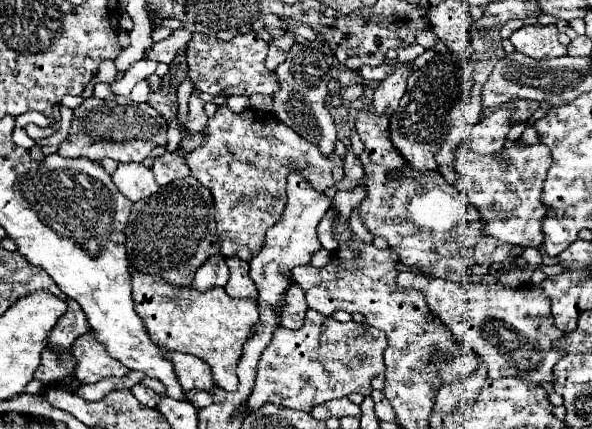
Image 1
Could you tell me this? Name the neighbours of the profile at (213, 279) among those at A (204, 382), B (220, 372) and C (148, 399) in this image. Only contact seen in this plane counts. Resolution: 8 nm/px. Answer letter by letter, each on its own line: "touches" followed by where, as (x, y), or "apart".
A: apart
B: touches (206, 289)
C: apart

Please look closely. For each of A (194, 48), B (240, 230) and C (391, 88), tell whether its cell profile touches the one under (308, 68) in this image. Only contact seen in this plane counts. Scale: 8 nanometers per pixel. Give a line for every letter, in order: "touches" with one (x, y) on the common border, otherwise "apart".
A: touches (276, 82)
B: touches (302, 136)
C: apart

